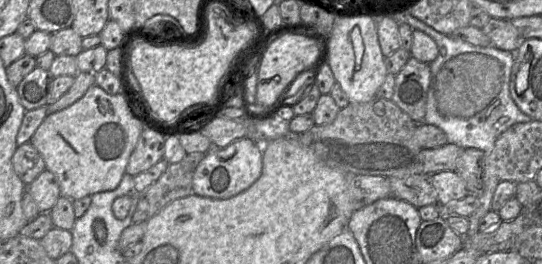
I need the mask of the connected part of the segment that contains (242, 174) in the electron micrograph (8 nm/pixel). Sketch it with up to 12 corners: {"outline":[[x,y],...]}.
{"outline":[[263,146],[211,148],[193,193],[229,199],[261,176]]}

